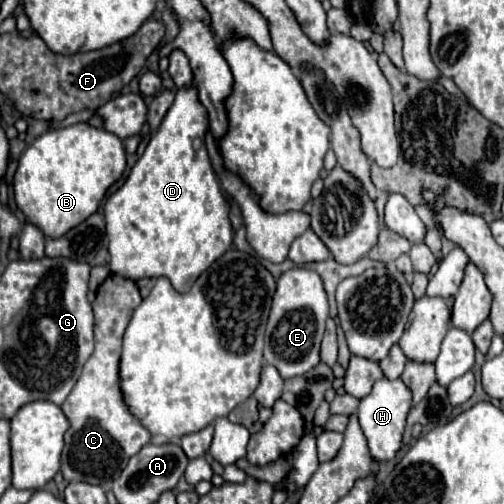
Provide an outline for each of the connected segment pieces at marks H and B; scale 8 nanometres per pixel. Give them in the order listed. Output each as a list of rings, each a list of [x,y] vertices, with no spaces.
[[[381,378],[373,384],[373,390],[369,396],[365,396],[359,404],[357,418],[361,424],[361,430],[367,438],[367,446],[371,452],[371,458],[375,462],[385,462],[397,456],[401,448],[401,436],[405,428],[405,418],[411,410],[411,392],[401,380],[387,380]]]
[[[87,124],[49,130],[19,158],[19,168],[13,180],[15,204],[27,222],[35,224],[47,238],[55,240],[99,208],[107,188],[121,178],[125,166],[123,142],[111,132]]]

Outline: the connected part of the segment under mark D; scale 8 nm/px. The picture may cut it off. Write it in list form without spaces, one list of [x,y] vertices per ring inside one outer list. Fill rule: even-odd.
[[[175,48],[169,54],[169,74],[177,84],[175,102],[165,114],[159,130],[147,144],[143,156],[131,168],[125,184],[109,196],[105,202],[105,222],[109,238],[109,270],[117,276],[129,278],[133,282],[141,278],[169,278],[171,286],[185,294],[191,290],[193,282],[205,272],[233,242],[233,228],[229,222],[229,206],[221,194],[217,176],[211,168],[203,134],[207,126],[207,110],[199,104],[197,92],[191,86],[191,68],[183,50]]]

